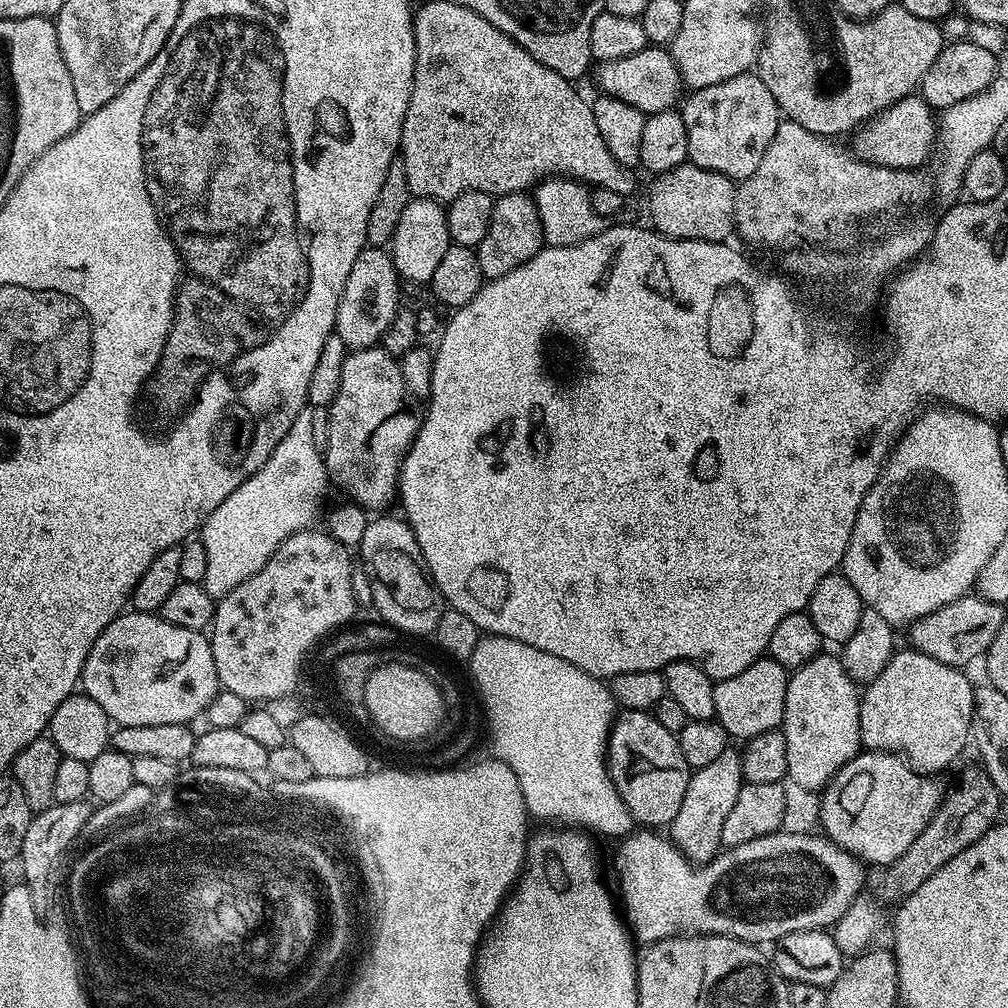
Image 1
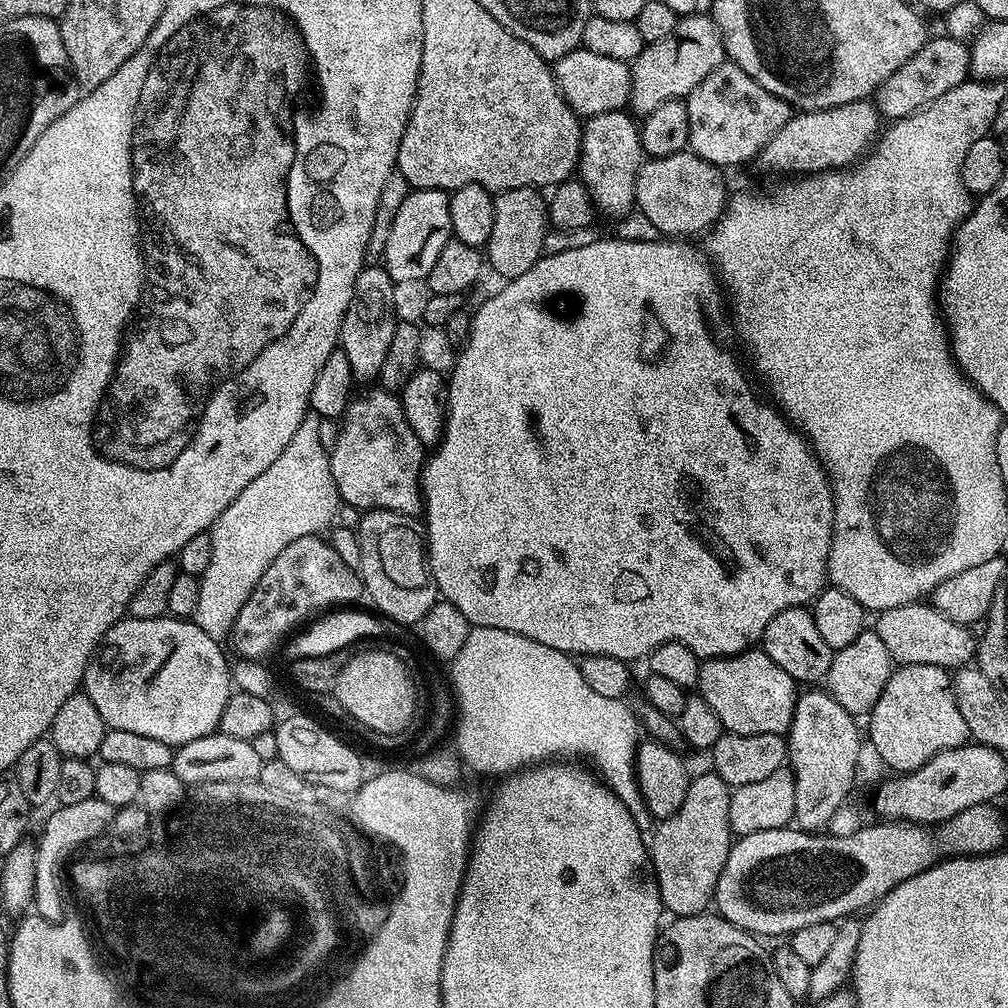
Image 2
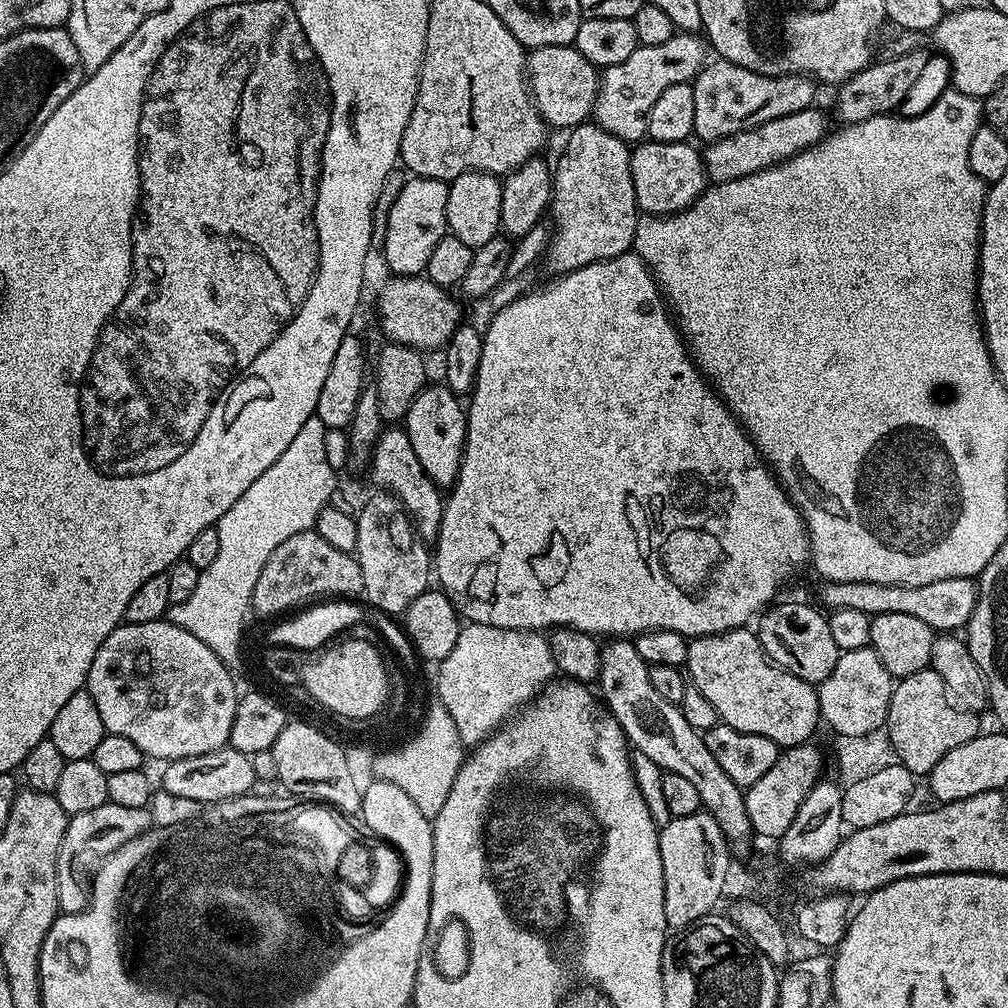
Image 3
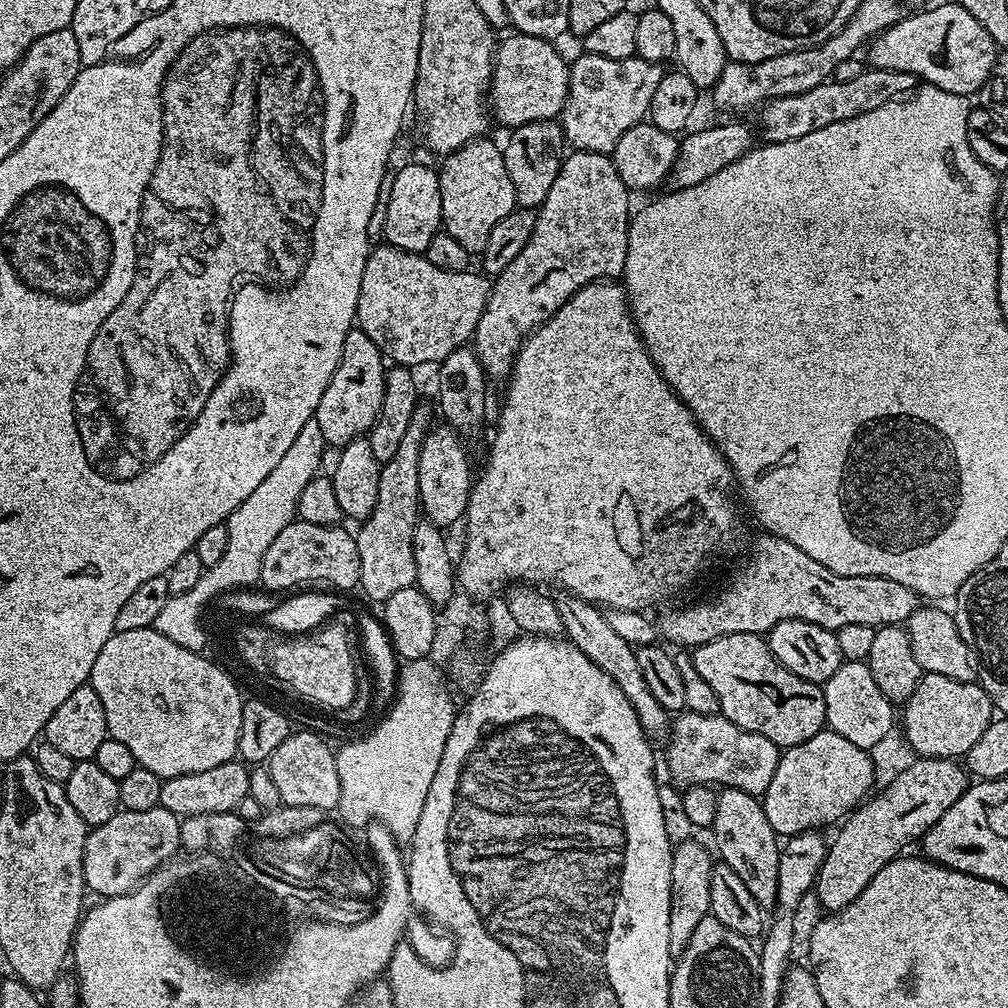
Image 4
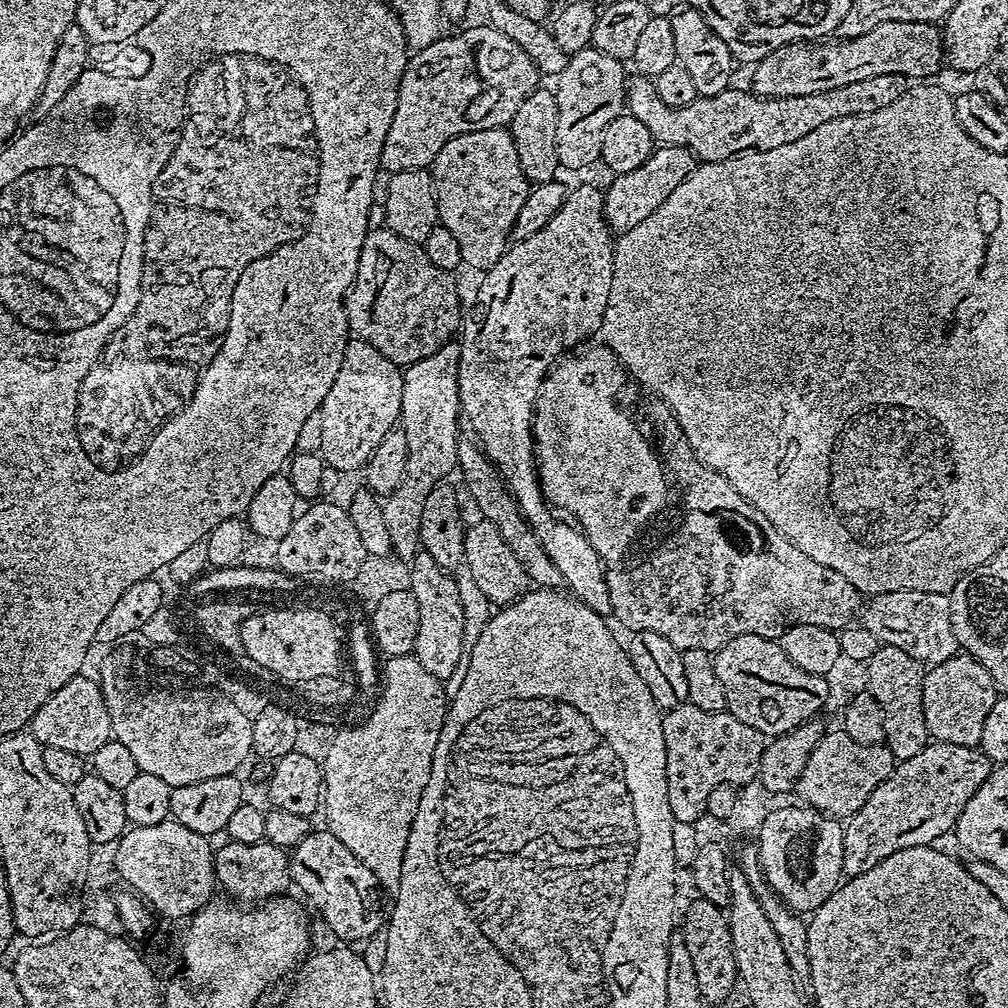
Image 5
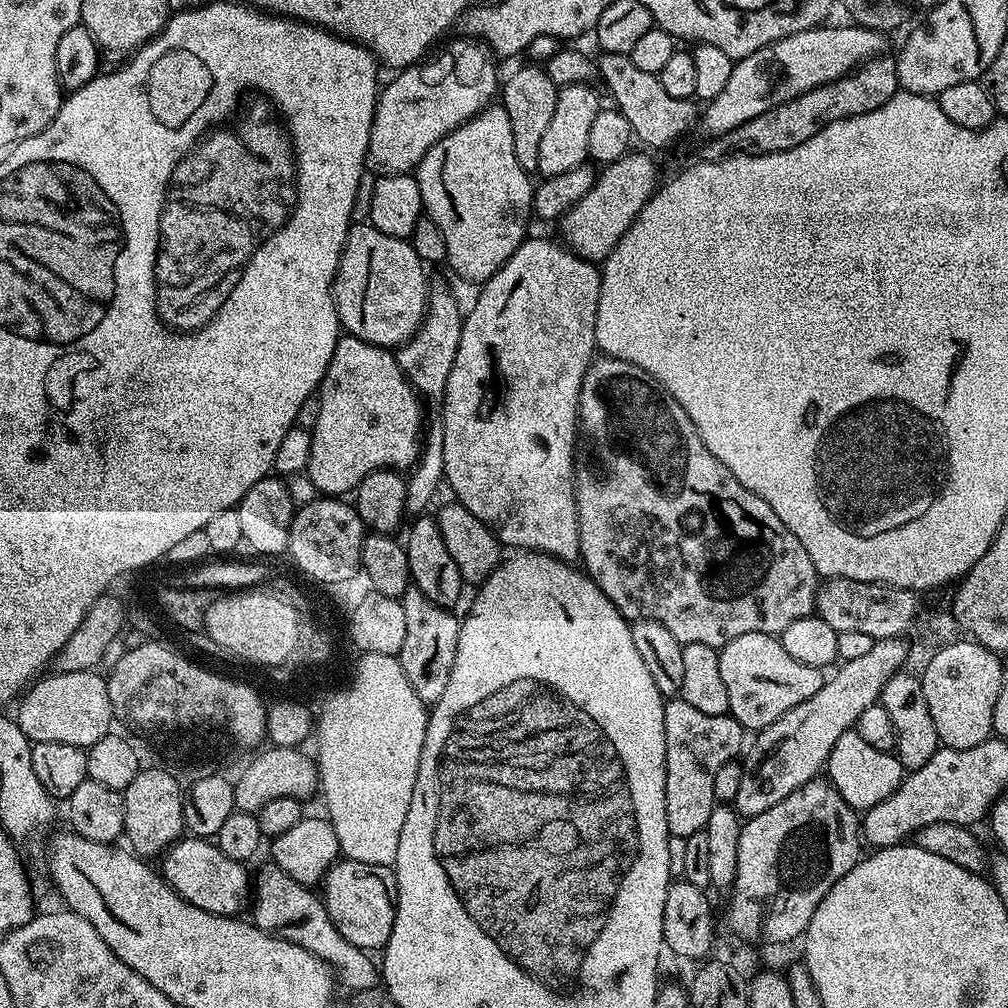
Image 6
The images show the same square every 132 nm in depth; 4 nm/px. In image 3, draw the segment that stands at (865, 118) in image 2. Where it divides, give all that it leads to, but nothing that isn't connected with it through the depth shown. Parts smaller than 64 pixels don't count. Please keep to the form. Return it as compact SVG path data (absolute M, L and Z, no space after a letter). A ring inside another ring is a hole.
M803 108L782 118L770 118L770 122L762 122L762 126L754 126L733 136L711 141L702 152L707 179L712 184L721 184L734 178L746 178L746 174L754 174L763 168L780 164L783 160L794 158L794 154L814 146L824 139L830 128L827 118L818 108Z

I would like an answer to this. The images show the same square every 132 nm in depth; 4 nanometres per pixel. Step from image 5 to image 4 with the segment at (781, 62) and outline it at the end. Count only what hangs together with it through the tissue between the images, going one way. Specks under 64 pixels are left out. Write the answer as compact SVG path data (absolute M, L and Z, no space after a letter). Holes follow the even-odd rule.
M959 2L936 4L913 16L901 15L898 23L871 41L867 52L871 67L914 74L917 81L965 98L975 97L987 85L998 55L986 26L981 26Z

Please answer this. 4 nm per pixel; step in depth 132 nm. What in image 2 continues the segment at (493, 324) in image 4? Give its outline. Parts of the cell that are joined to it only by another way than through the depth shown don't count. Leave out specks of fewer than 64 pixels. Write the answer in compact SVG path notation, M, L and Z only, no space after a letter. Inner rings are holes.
M627 111L598 114L583 121L578 176L588 188L593 205L601 213L604 211L608 216L623 218L633 211L636 202L636 179L641 163L640 129L637 121Z

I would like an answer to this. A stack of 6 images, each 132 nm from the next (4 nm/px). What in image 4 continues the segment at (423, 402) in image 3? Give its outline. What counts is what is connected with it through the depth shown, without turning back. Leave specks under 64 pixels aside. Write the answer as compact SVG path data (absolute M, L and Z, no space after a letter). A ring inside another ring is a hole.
M444 422L437 423L429 427L418 458L418 490L423 515L445 530L451 529L451 524L459 525L463 521L474 483L474 468L472 472L468 452L459 439L463 440L455 429Z

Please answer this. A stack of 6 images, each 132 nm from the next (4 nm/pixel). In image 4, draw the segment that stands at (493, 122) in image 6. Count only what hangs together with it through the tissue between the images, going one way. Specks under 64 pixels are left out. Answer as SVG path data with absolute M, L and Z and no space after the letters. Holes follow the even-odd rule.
M492 138L472 140L443 157L441 164L444 165L439 165L438 171L442 190L443 231L462 242L469 254L483 253L494 226L498 226L502 218L515 212L518 207L501 145L495 144Z

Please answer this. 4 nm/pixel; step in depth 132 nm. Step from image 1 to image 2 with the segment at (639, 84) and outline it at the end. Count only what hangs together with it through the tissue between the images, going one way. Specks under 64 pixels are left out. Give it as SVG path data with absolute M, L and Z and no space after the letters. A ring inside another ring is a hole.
M583 46L555 61L554 75L564 101L581 118L619 112L627 109L632 99L632 70L629 61L606 58Z

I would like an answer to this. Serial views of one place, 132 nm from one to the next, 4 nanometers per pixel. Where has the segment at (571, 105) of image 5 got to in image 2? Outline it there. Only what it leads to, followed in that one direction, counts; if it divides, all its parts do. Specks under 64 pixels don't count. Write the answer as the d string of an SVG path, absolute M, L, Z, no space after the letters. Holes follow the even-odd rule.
M689 14L677 19L674 30L668 37L662 38L662 42L645 44L644 49L638 54L636 60L631 61L632 70L632 99L630 108L637 117L643 118L650 115L662 102L667 100L684 100L719 65L725 63L724 40L720 37L720 31L712 21L711 15Z

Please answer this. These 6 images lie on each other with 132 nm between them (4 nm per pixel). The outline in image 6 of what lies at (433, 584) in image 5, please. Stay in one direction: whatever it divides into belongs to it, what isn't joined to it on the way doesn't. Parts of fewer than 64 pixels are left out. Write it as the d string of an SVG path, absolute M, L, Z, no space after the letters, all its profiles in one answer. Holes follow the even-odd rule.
M409 586L405 590L402 603L406 610L406 642L402 642L398 659L414 690L426 702L435 702L442 698L450 682L462 620L459 615L455 616L455 611L436 603L417 586Z

